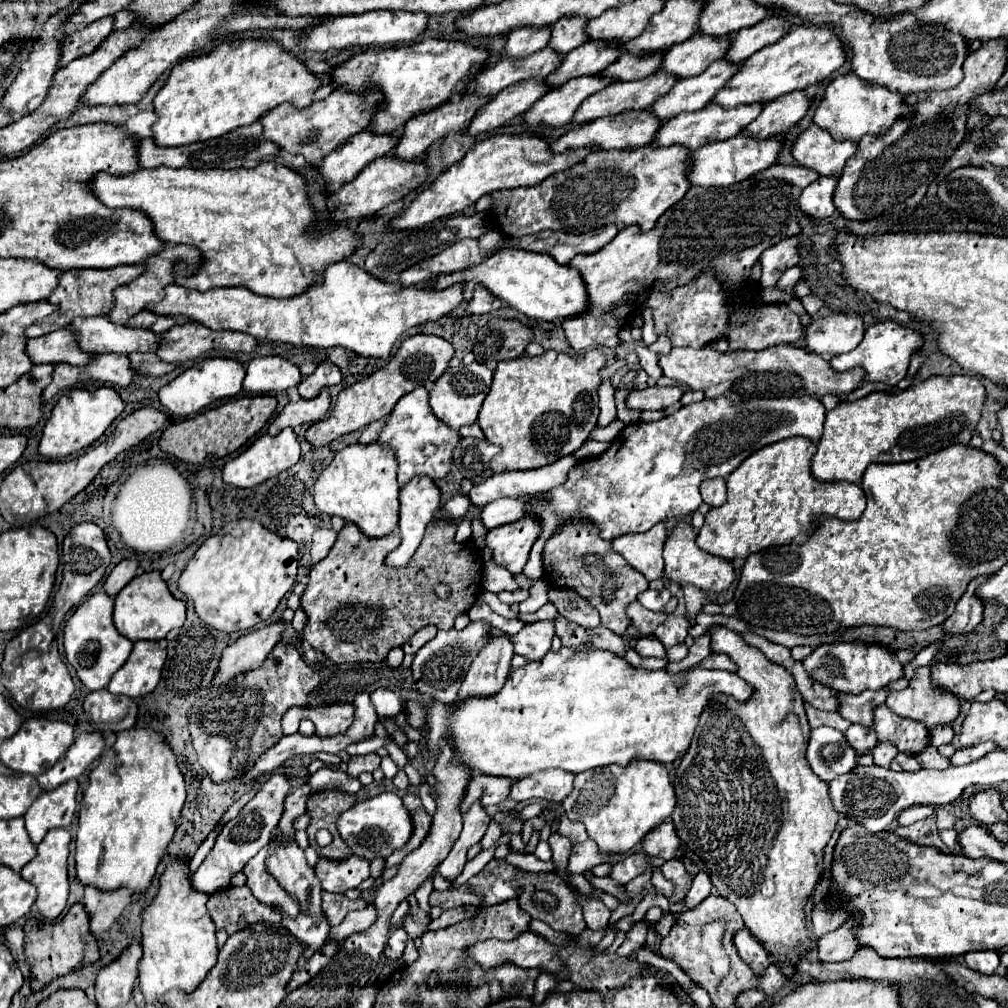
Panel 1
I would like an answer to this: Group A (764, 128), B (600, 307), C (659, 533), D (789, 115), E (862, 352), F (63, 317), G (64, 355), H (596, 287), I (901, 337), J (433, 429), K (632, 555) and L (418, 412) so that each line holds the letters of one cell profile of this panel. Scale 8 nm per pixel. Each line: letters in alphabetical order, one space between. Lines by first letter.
A D
B H
C K
E I
F
G
J L

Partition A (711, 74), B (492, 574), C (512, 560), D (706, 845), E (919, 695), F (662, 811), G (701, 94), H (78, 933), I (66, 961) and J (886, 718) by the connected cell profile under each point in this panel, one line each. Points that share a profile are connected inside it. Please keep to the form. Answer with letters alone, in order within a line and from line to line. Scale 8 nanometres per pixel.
A G
B
C
D
E
F
H I
J

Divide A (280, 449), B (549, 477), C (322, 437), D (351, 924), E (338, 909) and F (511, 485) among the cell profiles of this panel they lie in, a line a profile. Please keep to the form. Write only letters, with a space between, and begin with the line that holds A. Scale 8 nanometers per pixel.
A
B F
C
D
E

